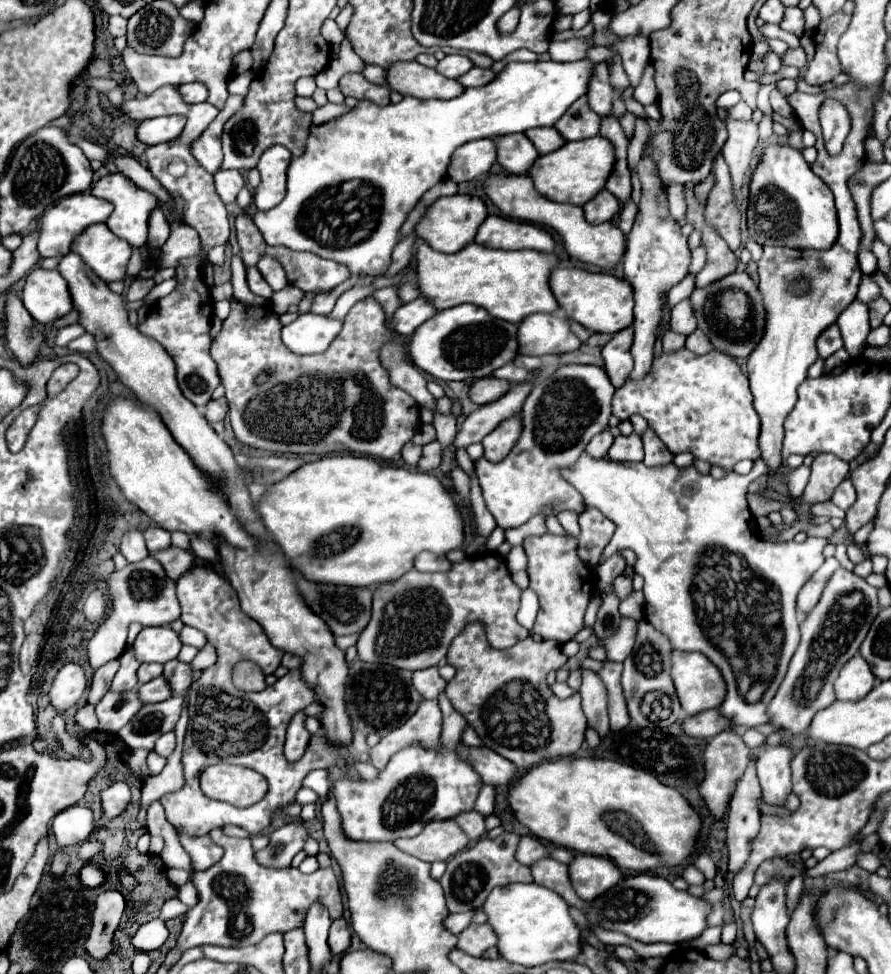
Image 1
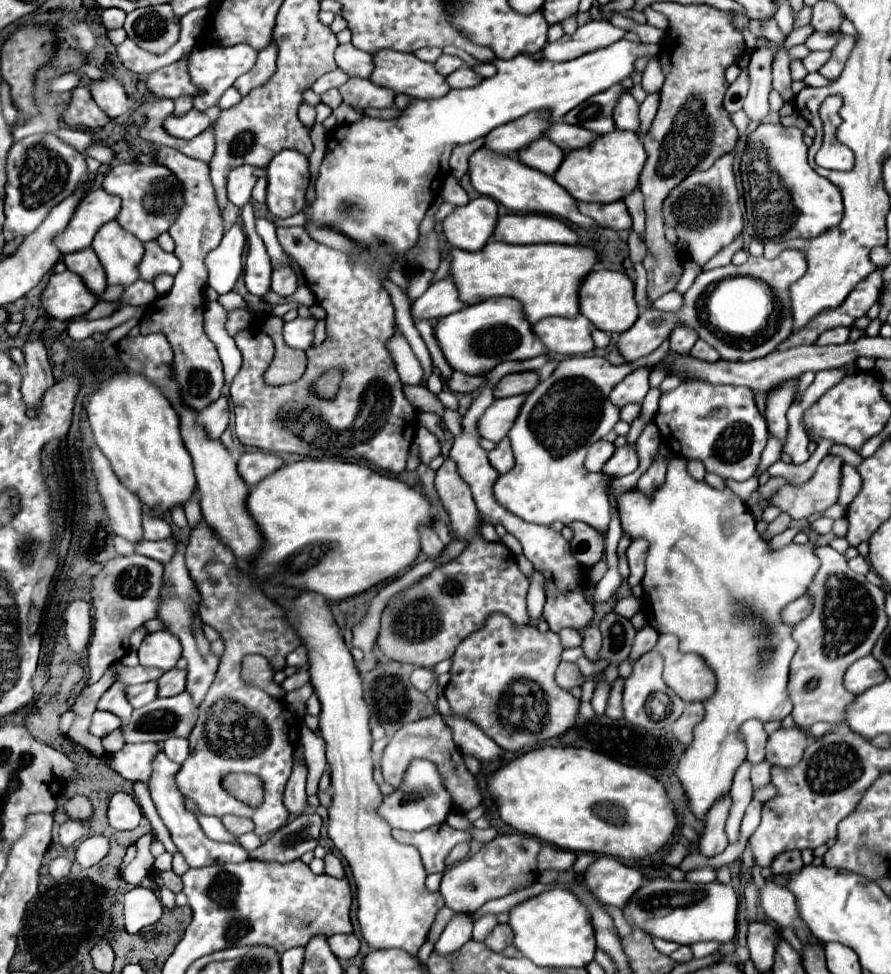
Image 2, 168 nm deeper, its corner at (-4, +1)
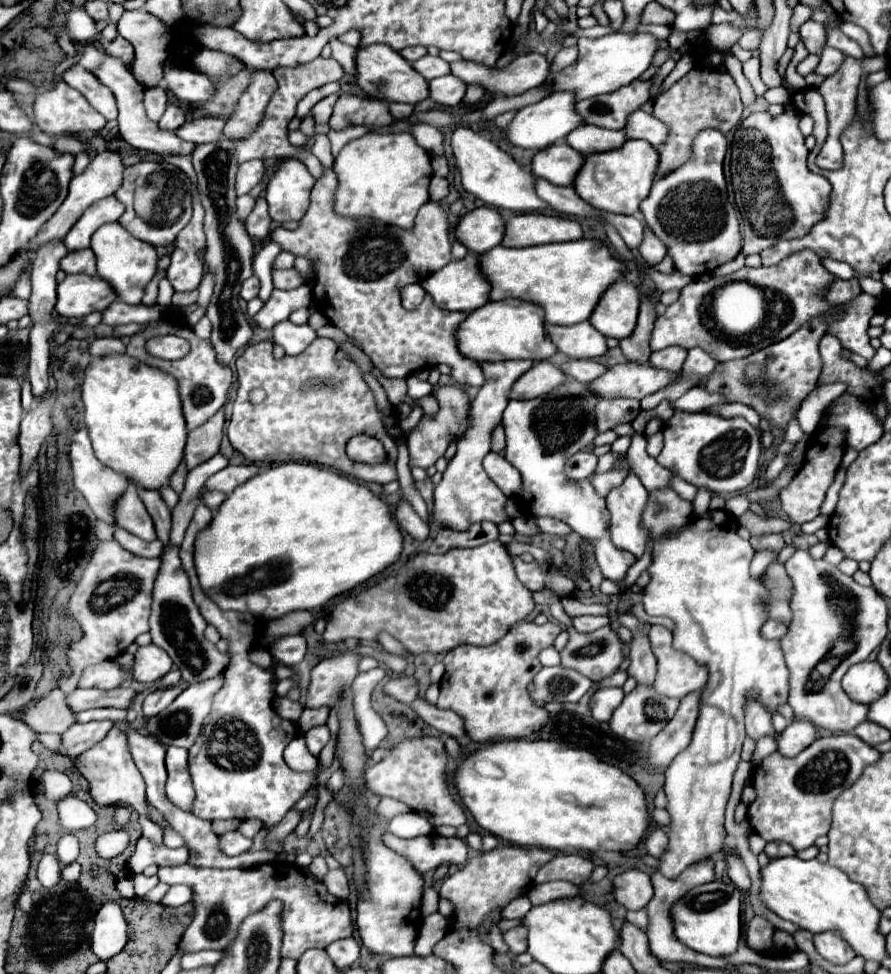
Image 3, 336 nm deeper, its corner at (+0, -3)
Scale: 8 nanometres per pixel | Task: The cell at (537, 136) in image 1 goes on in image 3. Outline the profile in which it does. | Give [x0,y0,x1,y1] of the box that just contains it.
[564,125,626,155]

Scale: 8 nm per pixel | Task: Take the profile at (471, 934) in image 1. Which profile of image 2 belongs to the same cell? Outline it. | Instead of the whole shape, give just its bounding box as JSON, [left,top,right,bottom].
[484,925,514,953]

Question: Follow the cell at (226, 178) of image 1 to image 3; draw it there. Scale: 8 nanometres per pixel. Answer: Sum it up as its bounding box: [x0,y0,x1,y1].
[236,161,264,195]

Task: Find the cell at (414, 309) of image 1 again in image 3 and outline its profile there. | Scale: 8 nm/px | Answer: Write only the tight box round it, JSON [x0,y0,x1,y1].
[420,253,490,313]

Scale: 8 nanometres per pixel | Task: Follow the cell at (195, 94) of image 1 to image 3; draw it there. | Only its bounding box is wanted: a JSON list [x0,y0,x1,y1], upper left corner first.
[160,103,186,131]

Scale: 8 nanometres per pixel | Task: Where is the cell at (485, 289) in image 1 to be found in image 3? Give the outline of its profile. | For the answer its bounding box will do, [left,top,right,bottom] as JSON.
[478,239,624,325]

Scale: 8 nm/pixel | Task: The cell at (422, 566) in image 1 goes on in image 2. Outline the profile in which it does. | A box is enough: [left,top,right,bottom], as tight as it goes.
[420,527,444,557]

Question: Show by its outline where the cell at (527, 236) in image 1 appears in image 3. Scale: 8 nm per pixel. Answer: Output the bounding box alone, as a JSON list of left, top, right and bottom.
[502,213,582,247]

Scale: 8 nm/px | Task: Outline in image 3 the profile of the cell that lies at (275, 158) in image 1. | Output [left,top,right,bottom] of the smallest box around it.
[266,159,314,223]

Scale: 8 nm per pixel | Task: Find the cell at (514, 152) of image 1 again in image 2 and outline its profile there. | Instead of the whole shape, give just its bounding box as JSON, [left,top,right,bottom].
[520,137,564,175]

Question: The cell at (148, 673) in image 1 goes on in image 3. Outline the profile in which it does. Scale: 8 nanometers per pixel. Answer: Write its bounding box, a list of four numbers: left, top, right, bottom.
[80,661,132,689]

